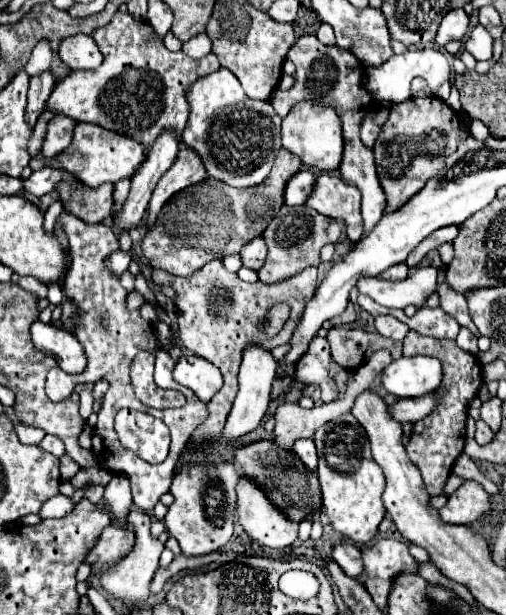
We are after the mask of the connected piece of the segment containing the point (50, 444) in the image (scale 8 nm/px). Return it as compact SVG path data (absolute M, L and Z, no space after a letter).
M46 436L46 438L40 442L40 448L46 450L46 452L50 452L50 454L54 454L54 456L64 456L64 454L66 454L62 440L58 440L56 436Z

